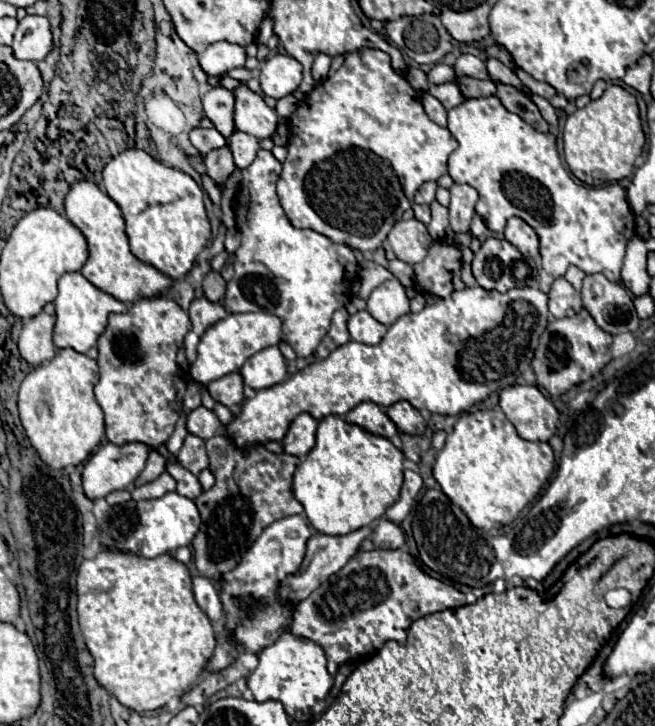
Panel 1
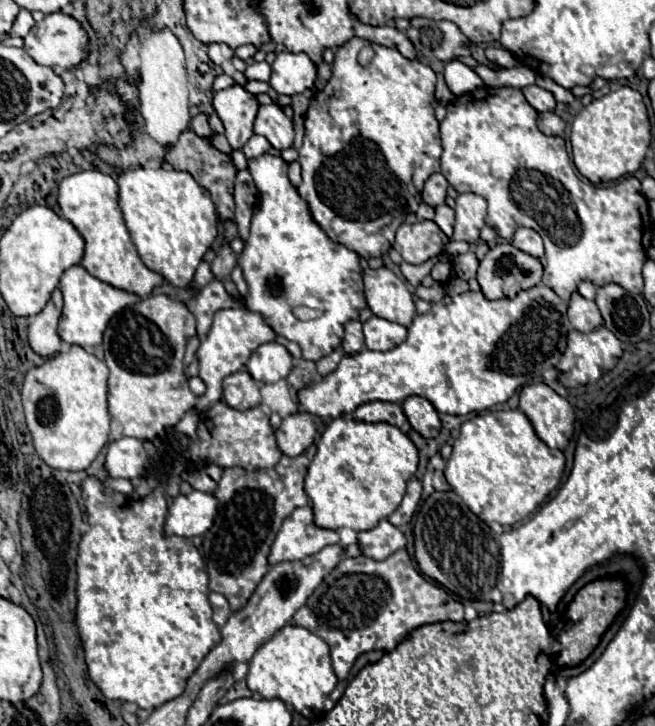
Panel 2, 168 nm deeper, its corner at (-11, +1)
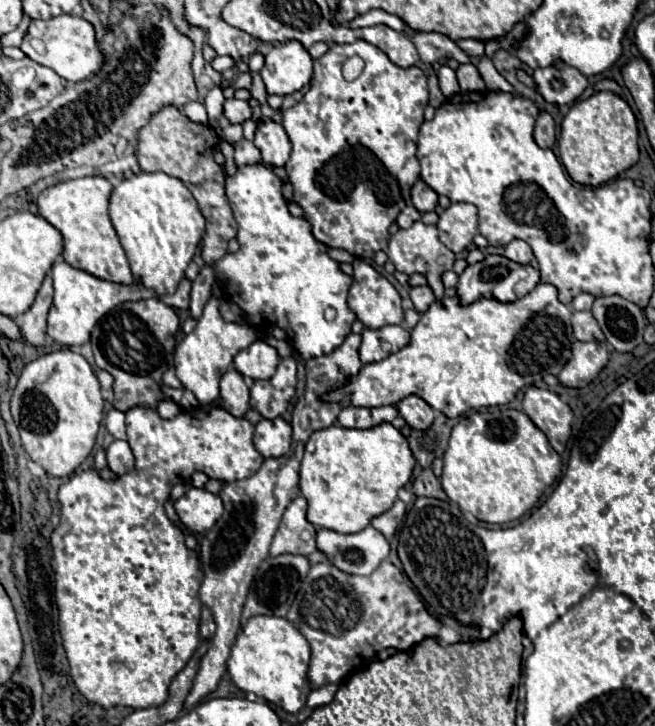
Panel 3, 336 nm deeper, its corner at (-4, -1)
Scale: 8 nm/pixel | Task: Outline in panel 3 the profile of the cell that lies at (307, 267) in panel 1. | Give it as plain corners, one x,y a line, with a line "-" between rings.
261,163
237,167
233,175
227,175
225,189
239,225
237,241
241,245
237,253
227,253
215,263
215,275
223,285
225,299
237,303
245,313
247,323
257,331
287,341
303,361
333,353
333,349
337,349
351,333
351,323
355,321
355,313
347,307
347,291
353,279
345,275
339,269
339,263
327,255
325,245
313,237
311,225
303,217
297,219
289,213
281,195
281,179
271,169

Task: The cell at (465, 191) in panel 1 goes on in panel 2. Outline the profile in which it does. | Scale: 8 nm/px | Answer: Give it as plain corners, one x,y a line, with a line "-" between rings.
460,193
456,197
456,221
454,221
454,239
468,243
478,241
480,229
486,219
486,199
476,193

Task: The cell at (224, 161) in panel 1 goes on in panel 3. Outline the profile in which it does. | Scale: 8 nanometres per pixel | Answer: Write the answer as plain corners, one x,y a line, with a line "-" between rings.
227,99
223,109
225,109
225,119
231,123
243,123
251,117
251,105
247,101

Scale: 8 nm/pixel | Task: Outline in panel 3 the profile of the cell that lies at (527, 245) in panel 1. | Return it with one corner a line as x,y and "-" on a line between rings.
513,239
507,247
505,247
505,257
515,261
515,263
521,263
521,265
529,265
533,261
533,251
531,247
521,241
521,239

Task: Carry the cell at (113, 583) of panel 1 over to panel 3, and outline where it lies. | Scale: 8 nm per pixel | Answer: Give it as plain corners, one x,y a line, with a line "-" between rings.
135,405
125,415
127,415
127,435
129,435
127,441
129,441
131,449
135,449
135,469
131,473
125,473
125,475
113,477
113,479
103,479
95,469
75,471
73,477
59,487
57,497
61,503
61,523
51,533
51,547
53,547
51,565
53,565
53,573
55,573
55,603
59,609
59,633
61,633
63,649
65,649
67,661
69,661
69,667
71,667
73,683
77,685
77,689
81,691
81,695
87,701
97,703
101,707
123,705
123,707
133,707
133,709
145,709
145,707
157,707
157,705
161,705
161,701
165,701
171,679
187,665
187,661
191,659
193,651
199,645
199,617
201,617
199,587
203,581
203,573
201,573
201,565
199,565
199,555
185,547
183,531
177,525
173,525
169,521
169,517
165,515
165,501
169,499
169,491
171,491
173,483
179,481
179,477
193,475
195,471
203,471
207,477
219,479
225,483
247,479
253,473
257,473
257,469
263,463
263,457
253,447
253,429
255,427
247,419
233,417
231,413
225,413
225,409
219,409
213,405
209,409
181,411
173,419
163,419
157,415
155,409
149,409
143,405

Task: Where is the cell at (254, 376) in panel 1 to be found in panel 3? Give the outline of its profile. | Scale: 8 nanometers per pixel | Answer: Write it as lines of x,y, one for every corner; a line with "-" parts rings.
255,341
237,353
233,363
235,369
245,377
269,379
279,365
279,353
265,341

